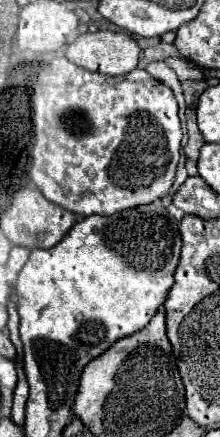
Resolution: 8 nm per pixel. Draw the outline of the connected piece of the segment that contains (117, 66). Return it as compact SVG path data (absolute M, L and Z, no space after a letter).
M122 31L84 33L66 47L66 57L72 63L104 75L130 73L132 69L136 69L140 53L140 45Z

